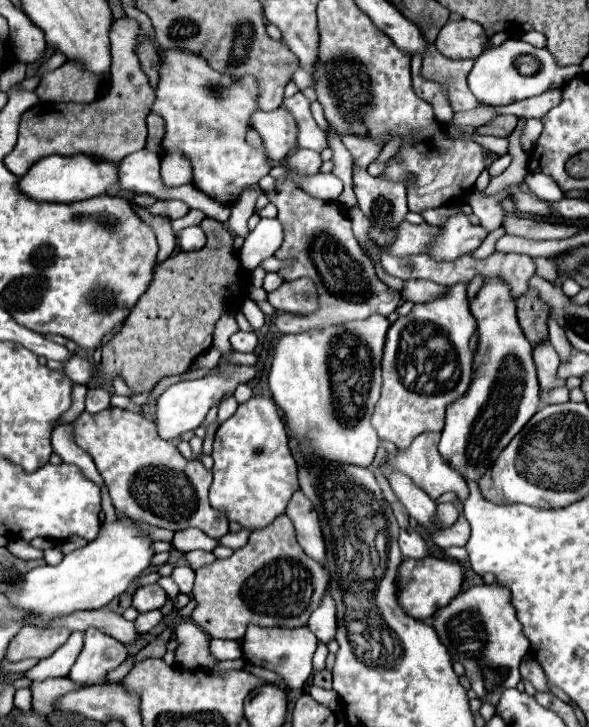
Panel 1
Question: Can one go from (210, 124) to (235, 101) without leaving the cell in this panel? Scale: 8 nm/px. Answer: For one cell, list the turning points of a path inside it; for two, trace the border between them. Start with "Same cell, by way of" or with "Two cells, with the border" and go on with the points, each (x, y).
Same cell, by way of (223, 122)

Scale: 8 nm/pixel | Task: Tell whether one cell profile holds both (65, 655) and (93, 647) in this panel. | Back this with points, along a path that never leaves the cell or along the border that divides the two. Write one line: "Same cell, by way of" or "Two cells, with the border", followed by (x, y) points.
Two cells, with the border (68, 676), (69, 671), (73, 666), (73, 663), (75, 663), (78, 654), (81, 652), (84, 643), (84, 632)

